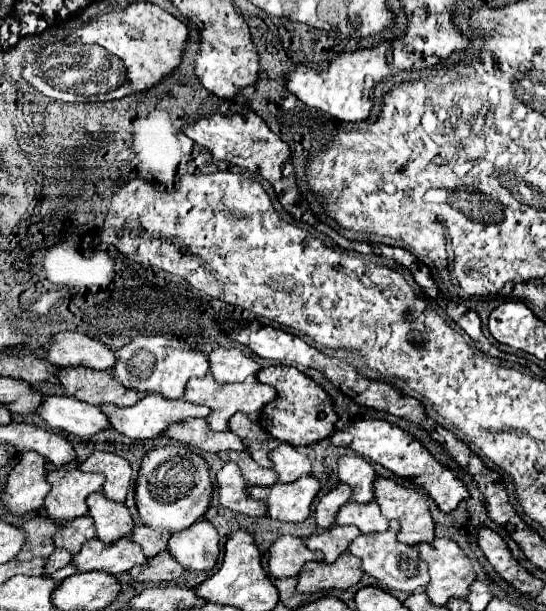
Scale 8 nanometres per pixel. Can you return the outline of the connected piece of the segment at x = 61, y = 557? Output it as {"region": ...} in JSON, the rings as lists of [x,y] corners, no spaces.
{"region":[[[57,548],[57,550],[47,558],[47,562],[45,562],[45,574],[53,574],[55,570],[67,566],[69,562],[71,562],[71,552]]]}

